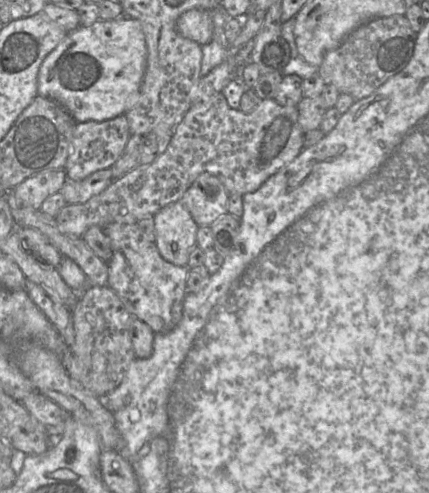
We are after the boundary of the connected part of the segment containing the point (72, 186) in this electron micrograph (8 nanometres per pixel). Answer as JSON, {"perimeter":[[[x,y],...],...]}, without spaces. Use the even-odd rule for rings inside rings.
{"perimeter":[[[103,169],[81,181],[74,181],[66,177],[59,192],[67,204],[82,204],[103,192],[112,182],[111,169]]]}

